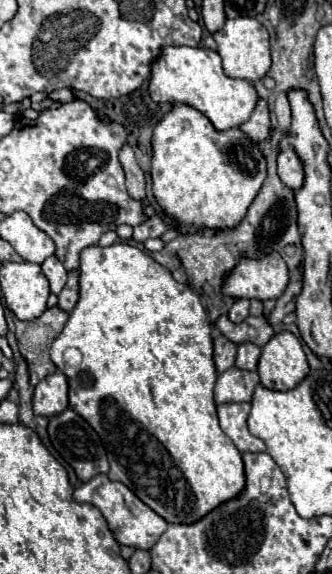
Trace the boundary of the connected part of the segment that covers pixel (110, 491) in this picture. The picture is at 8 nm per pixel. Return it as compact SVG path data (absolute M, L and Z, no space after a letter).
M107 475L93 477L91 481L77 487L73 499L77 503L93 503L103 513L119 545L127 545L133 549L151 549L167 529L167 521L163 521L163 517L159 517L151 507L143 505L143 501L139 501L139 497L135 497L135 493L131 493L131 489L127 489L123 483L111 481Z

